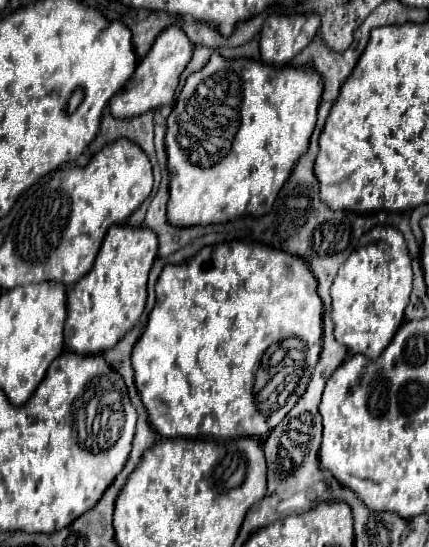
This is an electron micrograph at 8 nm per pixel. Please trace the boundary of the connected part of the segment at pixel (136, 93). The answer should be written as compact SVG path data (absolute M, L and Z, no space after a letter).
M171 25L165 31L161 31L157 35L151 51L147 53L147 57L135 69L135 77L141 79L141 85L133 87L133 89L117 91L117 95L113 95L113 99L109 101L111 113L117 119L131 119L131 117L143 115L145 111L169 105L173 101L173 97L175 97L179 77L181 77L183 69L187 67L187 63L191 59L191 53L193 53L193 43L187 39L187 35L185 35L185 31L181 27Z

